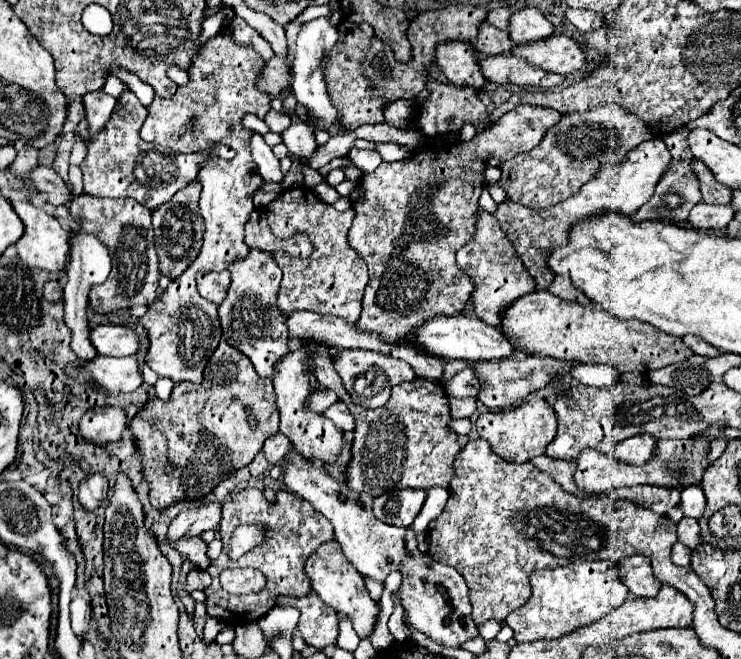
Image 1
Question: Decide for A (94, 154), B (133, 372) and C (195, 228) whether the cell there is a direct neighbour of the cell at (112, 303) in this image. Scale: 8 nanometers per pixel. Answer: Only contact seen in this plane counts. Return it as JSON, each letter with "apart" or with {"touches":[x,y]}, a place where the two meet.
{"A":{"touches":[119,198]},"B":"apart","C":{"touches":[155,244]}}

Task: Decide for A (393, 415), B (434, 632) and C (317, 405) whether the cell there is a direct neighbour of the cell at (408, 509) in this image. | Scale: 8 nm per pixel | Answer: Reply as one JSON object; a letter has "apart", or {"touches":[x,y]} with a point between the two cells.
{"A":{"touches":[401,488]},"B":{"touches":[382,521]},"C":"apart"}

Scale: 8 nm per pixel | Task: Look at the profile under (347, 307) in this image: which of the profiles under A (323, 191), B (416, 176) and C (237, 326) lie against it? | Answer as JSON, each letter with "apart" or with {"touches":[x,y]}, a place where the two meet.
{"A":{"touches":[320,198]},"B":{"touches":[361,259]},"C":{"touches":[279,285]}}

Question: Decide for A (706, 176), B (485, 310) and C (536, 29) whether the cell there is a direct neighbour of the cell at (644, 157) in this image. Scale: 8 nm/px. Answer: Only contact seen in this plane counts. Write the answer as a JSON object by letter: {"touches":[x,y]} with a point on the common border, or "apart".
{"A":"apart","B":{"touches":[516,251]},"C":"apart"}

